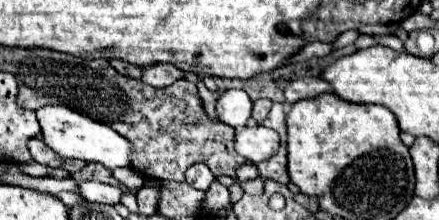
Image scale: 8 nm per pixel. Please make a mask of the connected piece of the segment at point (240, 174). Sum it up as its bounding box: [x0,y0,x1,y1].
[237,162,259,182]

